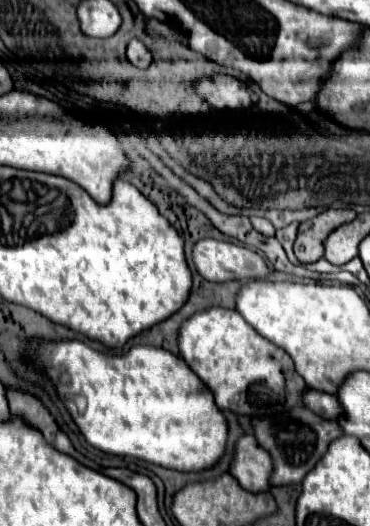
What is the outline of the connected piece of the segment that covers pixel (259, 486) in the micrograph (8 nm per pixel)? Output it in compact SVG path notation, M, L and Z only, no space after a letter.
M243 435L235 447L235 461L231 475L251 493L269 491L269 473L273 473L273 459L261 449L253 435Z

